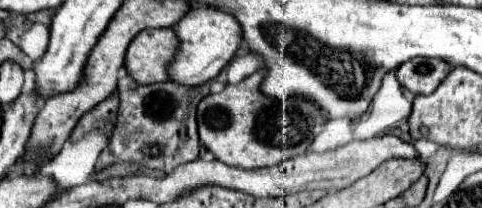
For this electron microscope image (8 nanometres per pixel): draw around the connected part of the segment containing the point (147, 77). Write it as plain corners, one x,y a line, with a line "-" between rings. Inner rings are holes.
145,29
131,43
125,53
123,67
137,85
153,85
167,81
165,67
177,49
173,29

